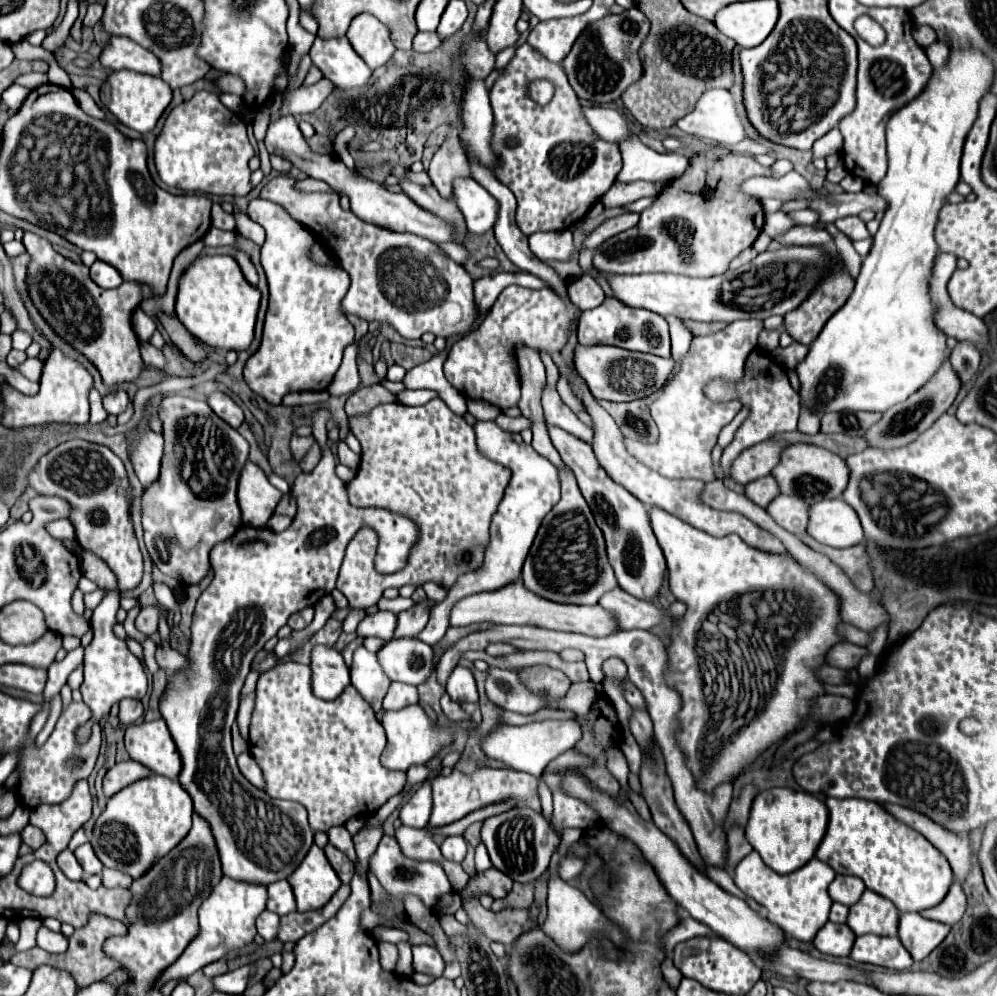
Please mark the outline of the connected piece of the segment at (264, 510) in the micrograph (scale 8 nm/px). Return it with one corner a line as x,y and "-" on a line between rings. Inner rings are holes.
246,461
238,479
238,505
244,525
266,527
282,493
268,481
266,473
252,461

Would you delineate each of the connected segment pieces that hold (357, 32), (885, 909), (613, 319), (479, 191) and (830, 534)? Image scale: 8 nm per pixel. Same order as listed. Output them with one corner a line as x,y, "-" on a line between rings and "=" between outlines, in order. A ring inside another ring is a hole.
360,13
352,21
346,37
370,69
386,65
396,51
388,27
384,27
384,23
380,23
374,15
368,13
=
866,889
864,895
860,897
860,901
850,907
848,927
856,935
872,933
872,935
896,937
898,935
898,917
900,917
900,911
896,909
896,905
890,899
880,897
878,893
=
606,297
602,305
580,313
578,343
580,345
616,345
616,347
630,349
630,351
670,357
670,335
668,335
666,319
646,309
628,307
612,297
=
456,179
454,199
464,215
468,231
482,235
494,229
500,203
482,185
478,185
474,179
=
824,499
810,507
808,533
830,547
852,547
864,541
862,525
844,499

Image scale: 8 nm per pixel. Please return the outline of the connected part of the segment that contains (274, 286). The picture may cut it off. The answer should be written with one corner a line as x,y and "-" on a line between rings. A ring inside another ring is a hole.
252,199
248,217
264,227
266,241
261,247
262,267
268,277
270,305
264,323
264,337
260,349
246,361
243,377
250,389
262,395
268,403
280,405
282,397
290,391
324,391
328,389
334,373
340,367
344,349
354,343
354,325
340,313
340,301
350,287
350,275
334,265
320,265
310,257
314,237
296,219
292,219
280,205
264,199

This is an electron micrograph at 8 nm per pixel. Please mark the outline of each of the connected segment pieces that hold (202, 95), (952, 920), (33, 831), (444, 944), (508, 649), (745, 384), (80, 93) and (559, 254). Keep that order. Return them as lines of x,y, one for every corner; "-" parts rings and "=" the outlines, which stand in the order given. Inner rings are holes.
198,91
190,101
174,107
156,139
154,161
160,179
170,187
212,195
248,195
252,189
248,161
254,149
246,137
246,123
220,103
216,91
=
952,883
944,901
932,909
922,911
920,915
934,919
934,921
940,921
940,923
946,923
946,925
956,925
964,917
966,907
968,907
968,899
966,899
962,887
958,883
=
28,825
24,831
22,831
22,843
26,843
28,847
32,849
38,849
42,843
44,843
44,833
34,827
34,825
=
407,895
404,898
404,906
407,916
416,927
420,927
422,931
430,933
438,945
438,951
442,953
444,961
450,963
452,961
452,953
448,951
448,937
442,931
438,917
430,910
426,909
420,899
414,895
=
490,643
486,647
486,653
502,653
502,655
510,655
510,653
522,653
522,649
512,647
510,643
=
754,351
750,353
748,361
746,361
746,369
744,369
744,379
740,383
734,385
726,385
722,381
712,381
706,385
704,393
712,399
712,401
730,401
730,399
740,399
744,405
750,407
750,417
742,423
742,427
736,431
734,441
724,449
722,459
720,459
720,467
722,467
722,475
724,479
730,477
730,467
734,463
734,459
748,447
768,441
770,437
778,435
778,433
788,433
788,431
796,431
798,427
798,413
800,413
800,395
790,387
790,381
786,377
784,367
772,359
770,353
766,351
=
72,89
72,95
76,95
76,101
78,105
92,117
98,117
98,119
104,119
104,111
94,103
94,99
84,91
84,89
=
550,231
550,233
534,233
530,235
530,251
540,261
570,261
574,255
578,255
578,249
572,241
572,231

